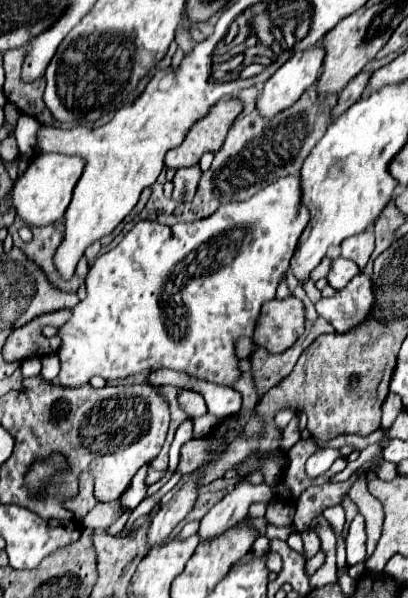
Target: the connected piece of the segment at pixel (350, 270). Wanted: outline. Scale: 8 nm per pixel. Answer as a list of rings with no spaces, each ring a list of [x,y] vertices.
[[[338,257],[338,259],[332,263],[332,269],[330,269],[330,273],[328,273],[328,283],[330,283],[332,287],[336,287],[336,289],[342,289],[342,287],[346,287],[346,283],[348,283],[354,275],[358,275],[358,273],[360,273],[360,269],[358,269],[356,263],[352,263],[352,261],[344,259],[344,257]]]

